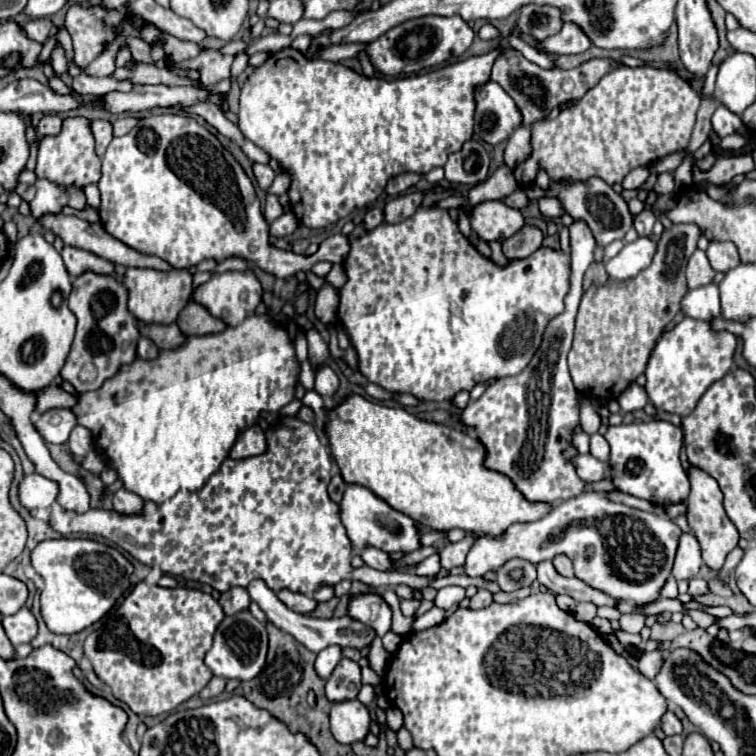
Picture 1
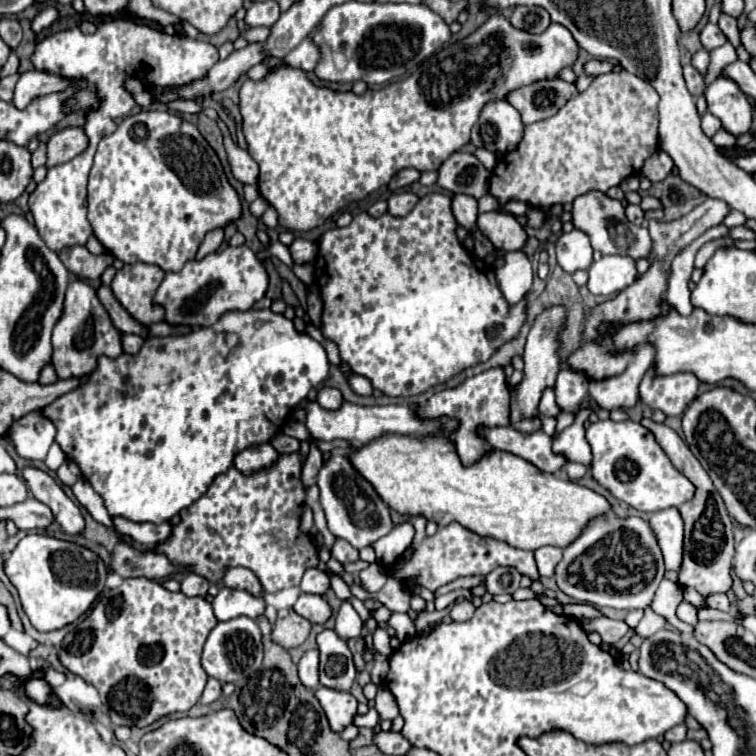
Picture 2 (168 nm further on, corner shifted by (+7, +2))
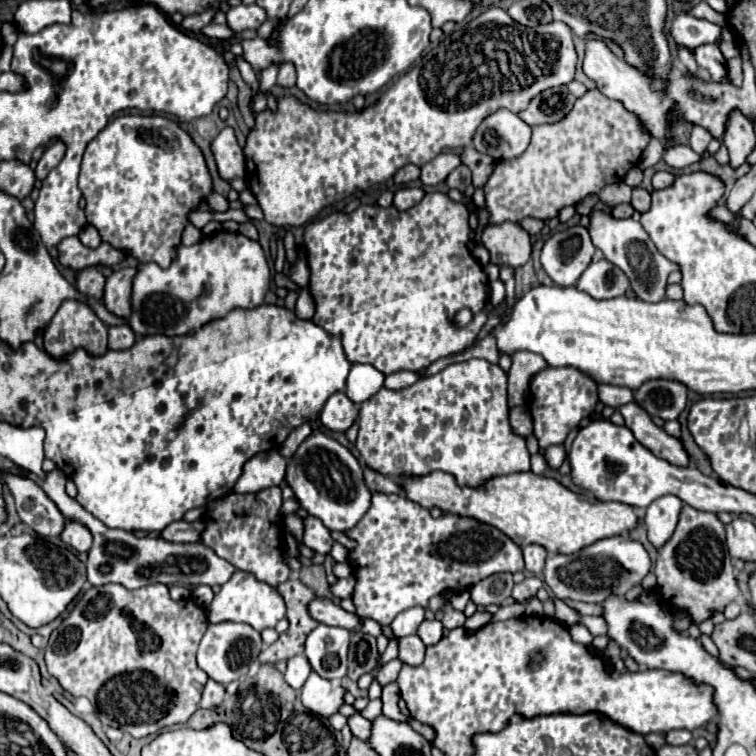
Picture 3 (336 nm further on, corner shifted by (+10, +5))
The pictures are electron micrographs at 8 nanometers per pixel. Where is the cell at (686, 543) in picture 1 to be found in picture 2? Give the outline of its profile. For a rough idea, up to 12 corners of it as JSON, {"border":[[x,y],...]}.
{"border":[[679,509],[653,513],[649,525],[665,569],[679,571],[683,519]]}

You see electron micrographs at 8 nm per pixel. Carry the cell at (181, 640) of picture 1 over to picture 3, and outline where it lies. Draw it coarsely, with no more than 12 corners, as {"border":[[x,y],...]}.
{"border":[[168,586],[86,590],[48,672],[134,738],[186,722],[208,628]]}

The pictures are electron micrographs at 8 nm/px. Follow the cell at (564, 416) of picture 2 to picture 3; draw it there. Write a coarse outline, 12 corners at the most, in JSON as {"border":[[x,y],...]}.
{"border":[[546,368],[530,384],[528,410],[542,450],[564,444],[594,412],[596,382]]}

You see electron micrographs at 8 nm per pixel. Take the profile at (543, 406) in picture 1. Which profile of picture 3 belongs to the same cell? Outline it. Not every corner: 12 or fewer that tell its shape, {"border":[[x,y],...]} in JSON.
{"border":[[588,230],[548,238],[542,266],[558,286],[574,286],[594,254]]}

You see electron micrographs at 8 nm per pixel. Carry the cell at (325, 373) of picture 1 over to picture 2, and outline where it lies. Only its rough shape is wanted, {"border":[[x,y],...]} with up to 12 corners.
{"border":[[323,387],[317,403],[323,409],[337,411],[343,405],[339,389]]}

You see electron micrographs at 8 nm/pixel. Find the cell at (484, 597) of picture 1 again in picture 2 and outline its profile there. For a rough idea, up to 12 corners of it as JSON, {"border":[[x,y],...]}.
{"border":[[469,601],[451,607],[453,621],[467,621],[475,607]]}

